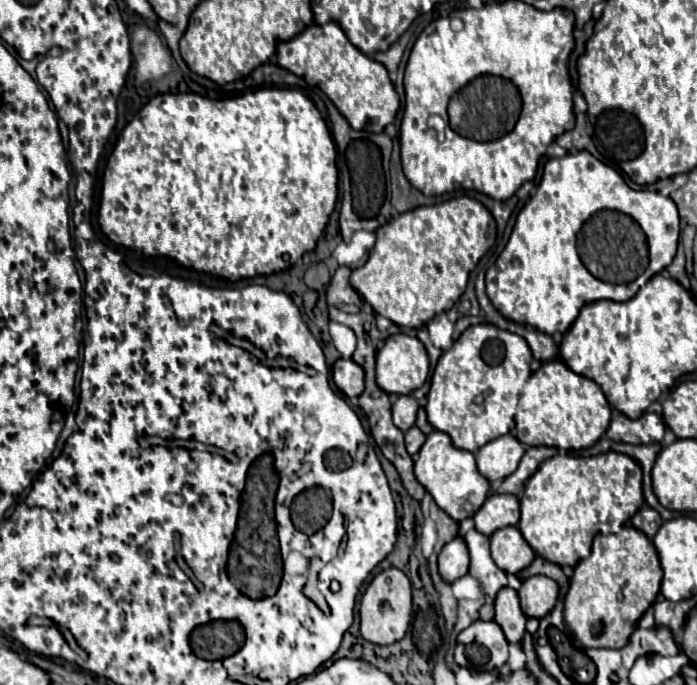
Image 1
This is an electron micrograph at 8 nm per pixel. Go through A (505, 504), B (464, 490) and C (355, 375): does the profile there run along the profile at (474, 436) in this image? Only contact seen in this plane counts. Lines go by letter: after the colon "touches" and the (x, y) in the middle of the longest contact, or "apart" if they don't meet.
A: apart
B: touches (452, 443)
C: apart

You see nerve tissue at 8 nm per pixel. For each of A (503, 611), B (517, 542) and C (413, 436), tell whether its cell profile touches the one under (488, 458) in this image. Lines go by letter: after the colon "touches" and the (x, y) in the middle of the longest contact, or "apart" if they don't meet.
A: apart
B: apart
C: apart

